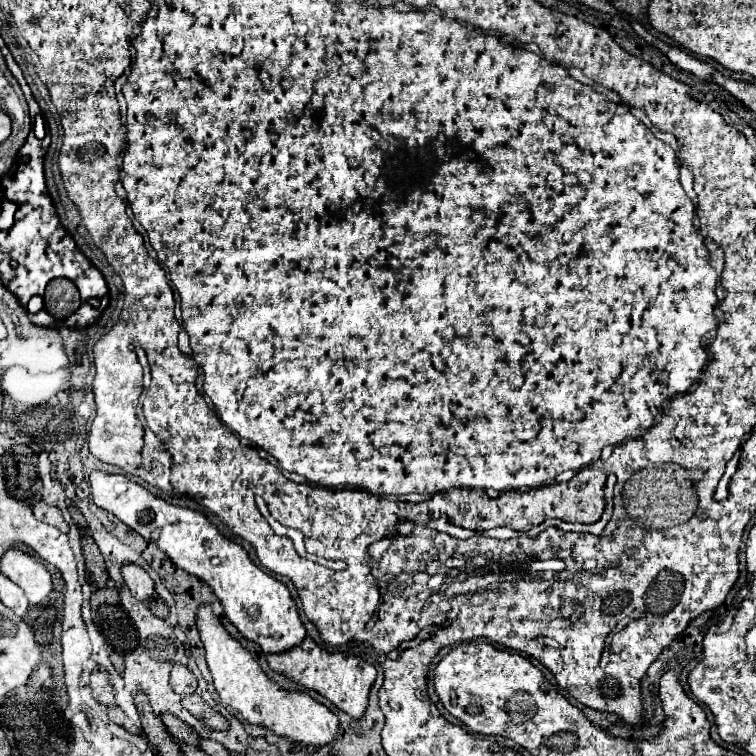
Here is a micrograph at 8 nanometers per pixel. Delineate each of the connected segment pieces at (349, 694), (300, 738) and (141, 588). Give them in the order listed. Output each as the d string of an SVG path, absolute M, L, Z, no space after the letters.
M304 638L304 642L298 648L292 648L282 654L270 654L268 664L274 672L284 674L288 680L306 686L308 690L314 690L328 698L338 710L346 712L352 718L362 718L366 706L368 706L368 694L376 680L376 668L368 664L366 660L342 654L342 652L326 652L322 650L312 638Z
M202 606L198 610L198 630L206 648L206 662L208 670L214 680L214 688L220 700L242 714L242 718L250 724L264 726L274 734L288 738L298 746L328 746L336 740L340 732L340 722L334 712L330 712L324 704L312 700L304 692L286 692L276 682L272 682L252 654L234 640L220 620L212 614L210 606Z
M128 562L128 564L122 566L120 574L122 574L124 584L130 588L134 598L144 600L144 598L150 598L154 594L154 582L142 566Z

